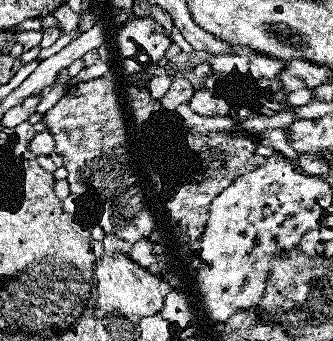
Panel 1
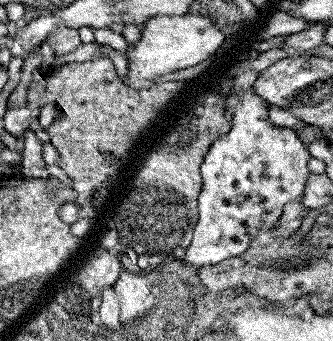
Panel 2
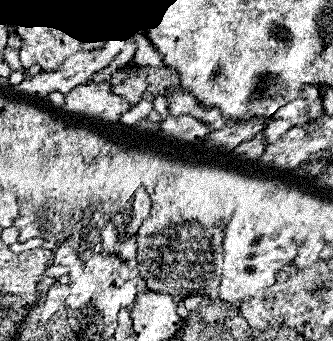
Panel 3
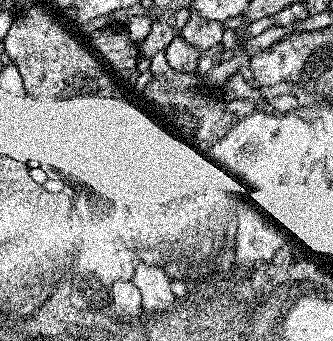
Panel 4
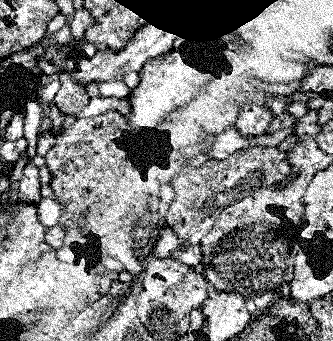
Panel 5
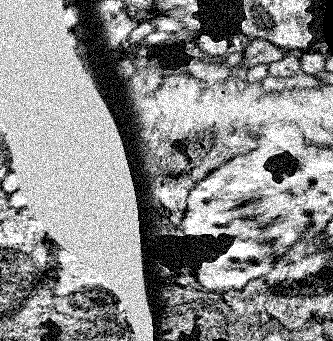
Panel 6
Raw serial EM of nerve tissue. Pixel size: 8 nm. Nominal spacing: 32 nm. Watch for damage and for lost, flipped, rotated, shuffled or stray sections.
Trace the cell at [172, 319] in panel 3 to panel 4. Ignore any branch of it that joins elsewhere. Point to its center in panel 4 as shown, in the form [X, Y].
[151, 281]

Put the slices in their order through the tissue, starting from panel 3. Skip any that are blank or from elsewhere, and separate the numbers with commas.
3, 5, 2, 6, 1, 4

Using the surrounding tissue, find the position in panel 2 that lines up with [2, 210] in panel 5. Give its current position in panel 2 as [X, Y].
[8, 185]

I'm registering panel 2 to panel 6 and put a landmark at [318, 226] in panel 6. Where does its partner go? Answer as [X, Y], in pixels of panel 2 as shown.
[274, 211]

